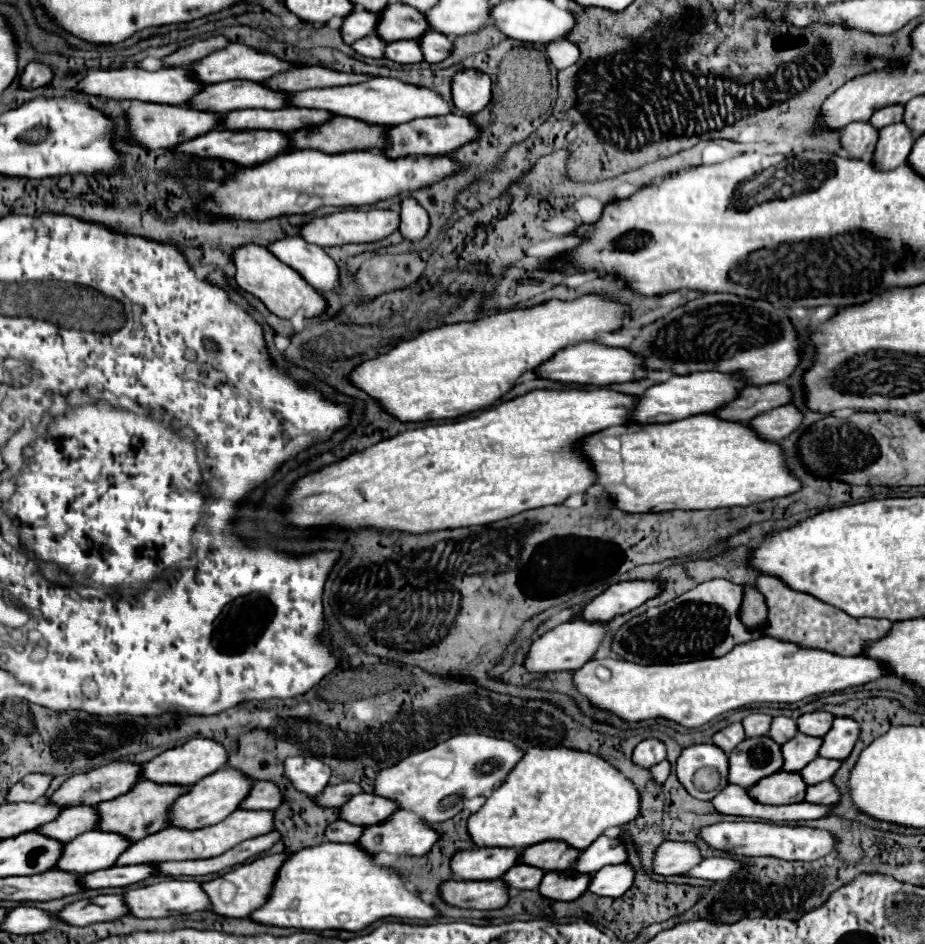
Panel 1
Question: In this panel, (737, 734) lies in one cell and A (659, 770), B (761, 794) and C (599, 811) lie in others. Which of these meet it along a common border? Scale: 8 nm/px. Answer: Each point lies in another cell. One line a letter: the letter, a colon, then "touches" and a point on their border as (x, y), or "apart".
A: apart
B: apart
C: apart

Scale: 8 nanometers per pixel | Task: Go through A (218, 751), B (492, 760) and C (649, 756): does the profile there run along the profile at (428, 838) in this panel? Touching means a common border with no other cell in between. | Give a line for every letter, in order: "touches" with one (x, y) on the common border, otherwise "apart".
A: apart
B: touches (418, 815)
C: apart

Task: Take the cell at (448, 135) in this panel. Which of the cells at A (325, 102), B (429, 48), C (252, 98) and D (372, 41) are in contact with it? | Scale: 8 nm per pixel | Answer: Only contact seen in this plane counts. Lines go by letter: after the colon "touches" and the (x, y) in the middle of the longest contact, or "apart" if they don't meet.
A: touches (422, 117)
B: apart
C: apart
D: apart

